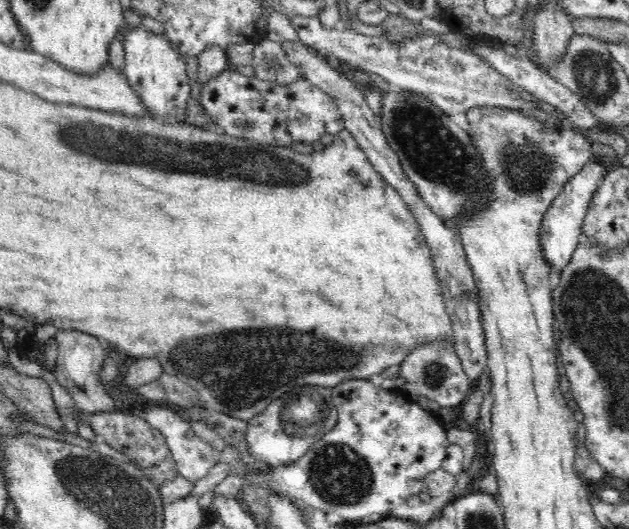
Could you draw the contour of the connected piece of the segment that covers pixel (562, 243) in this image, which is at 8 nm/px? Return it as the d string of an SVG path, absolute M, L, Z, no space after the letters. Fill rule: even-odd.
M600 156L594 157L587 162L583 169L567 181L563 190L551 203L547 212L543 215L539 236L543 254L550 268L562 272L564 266L569 264L578 242L583 237L582 224L587 214L592 194L597 190L599 181L607 173L606 163L600 162Z

